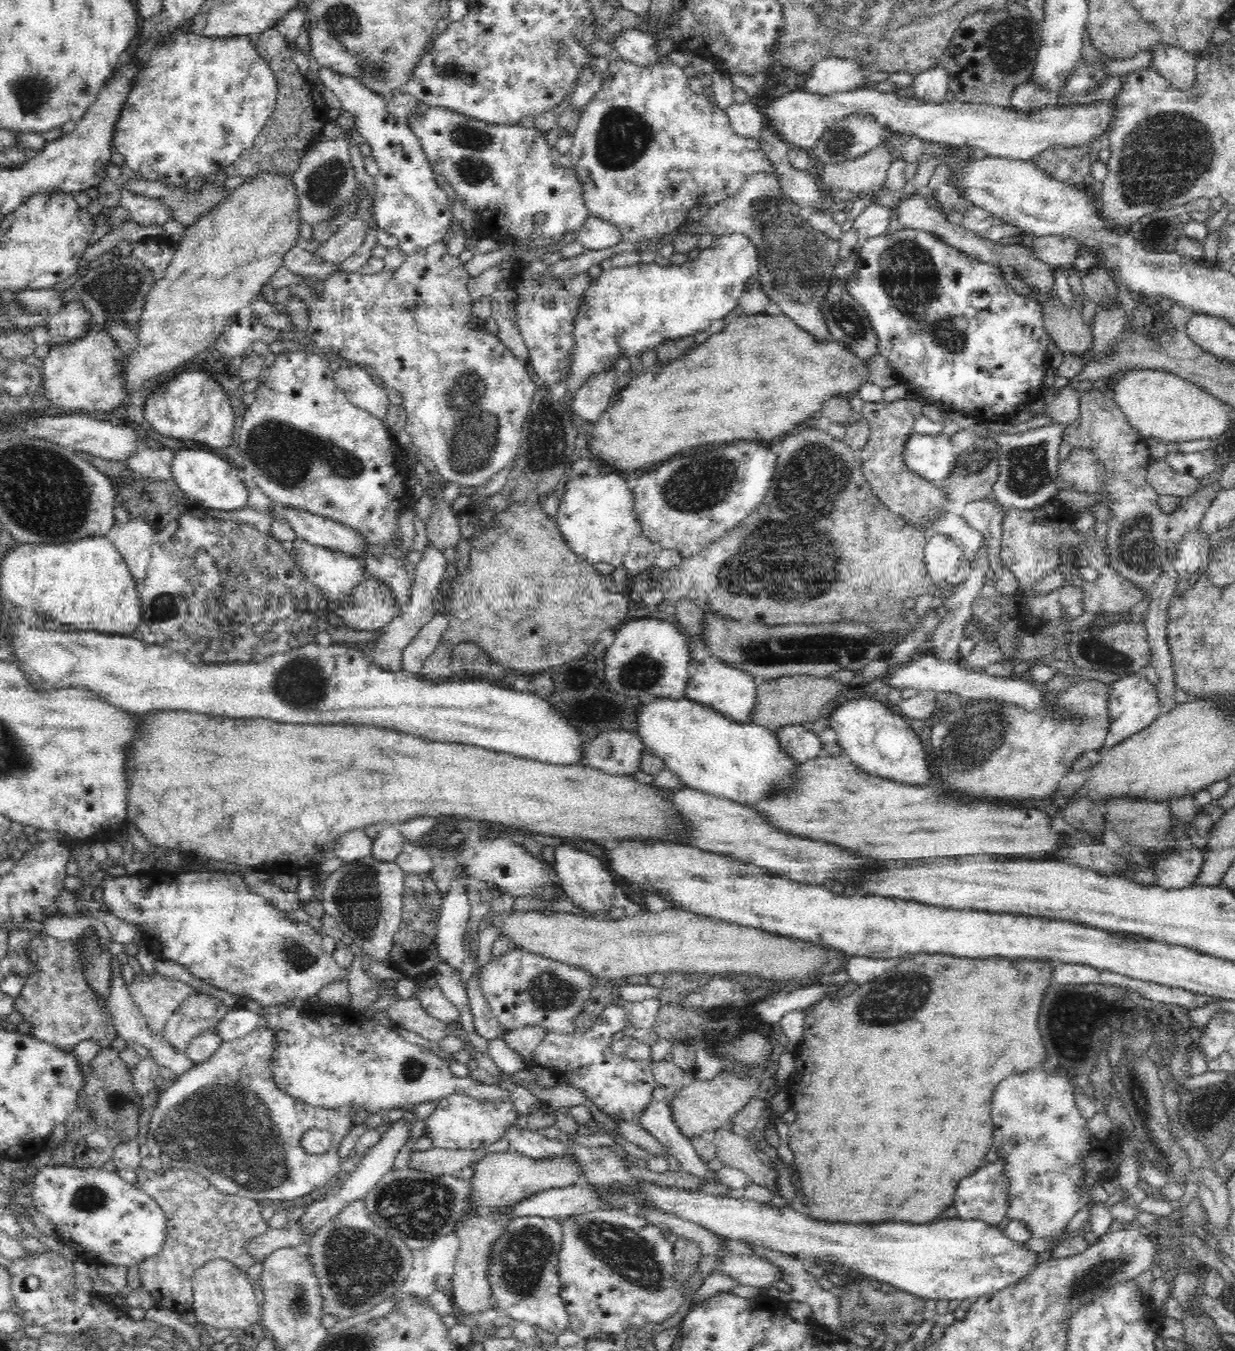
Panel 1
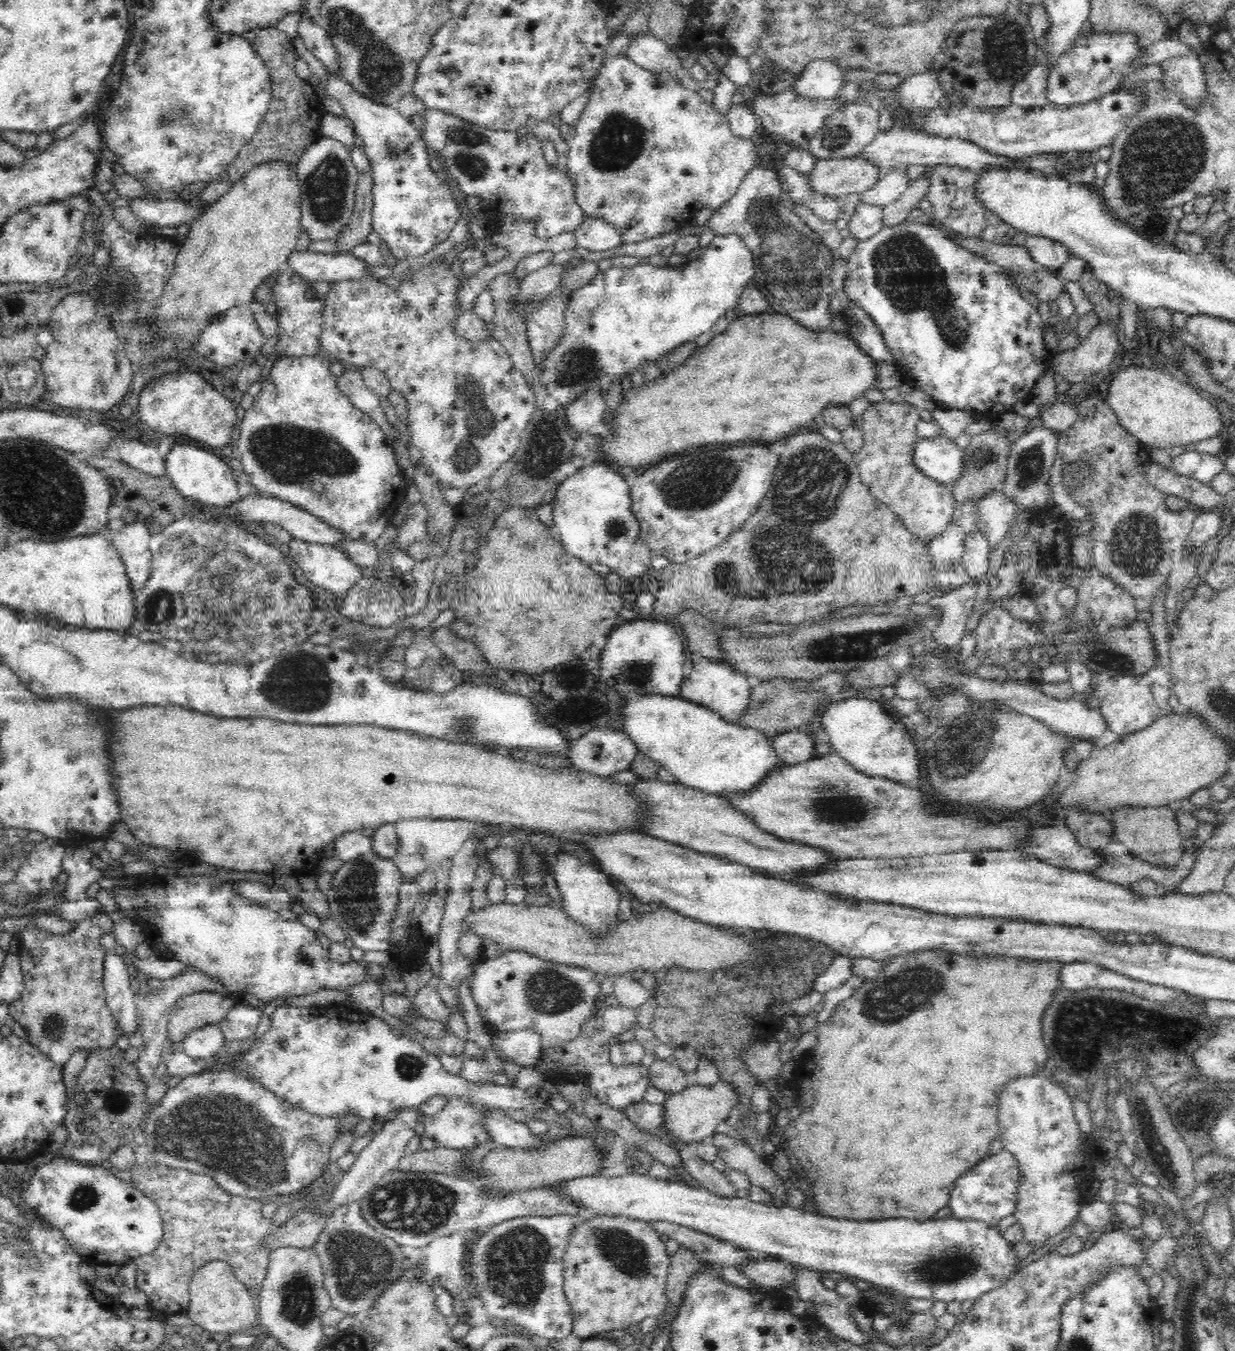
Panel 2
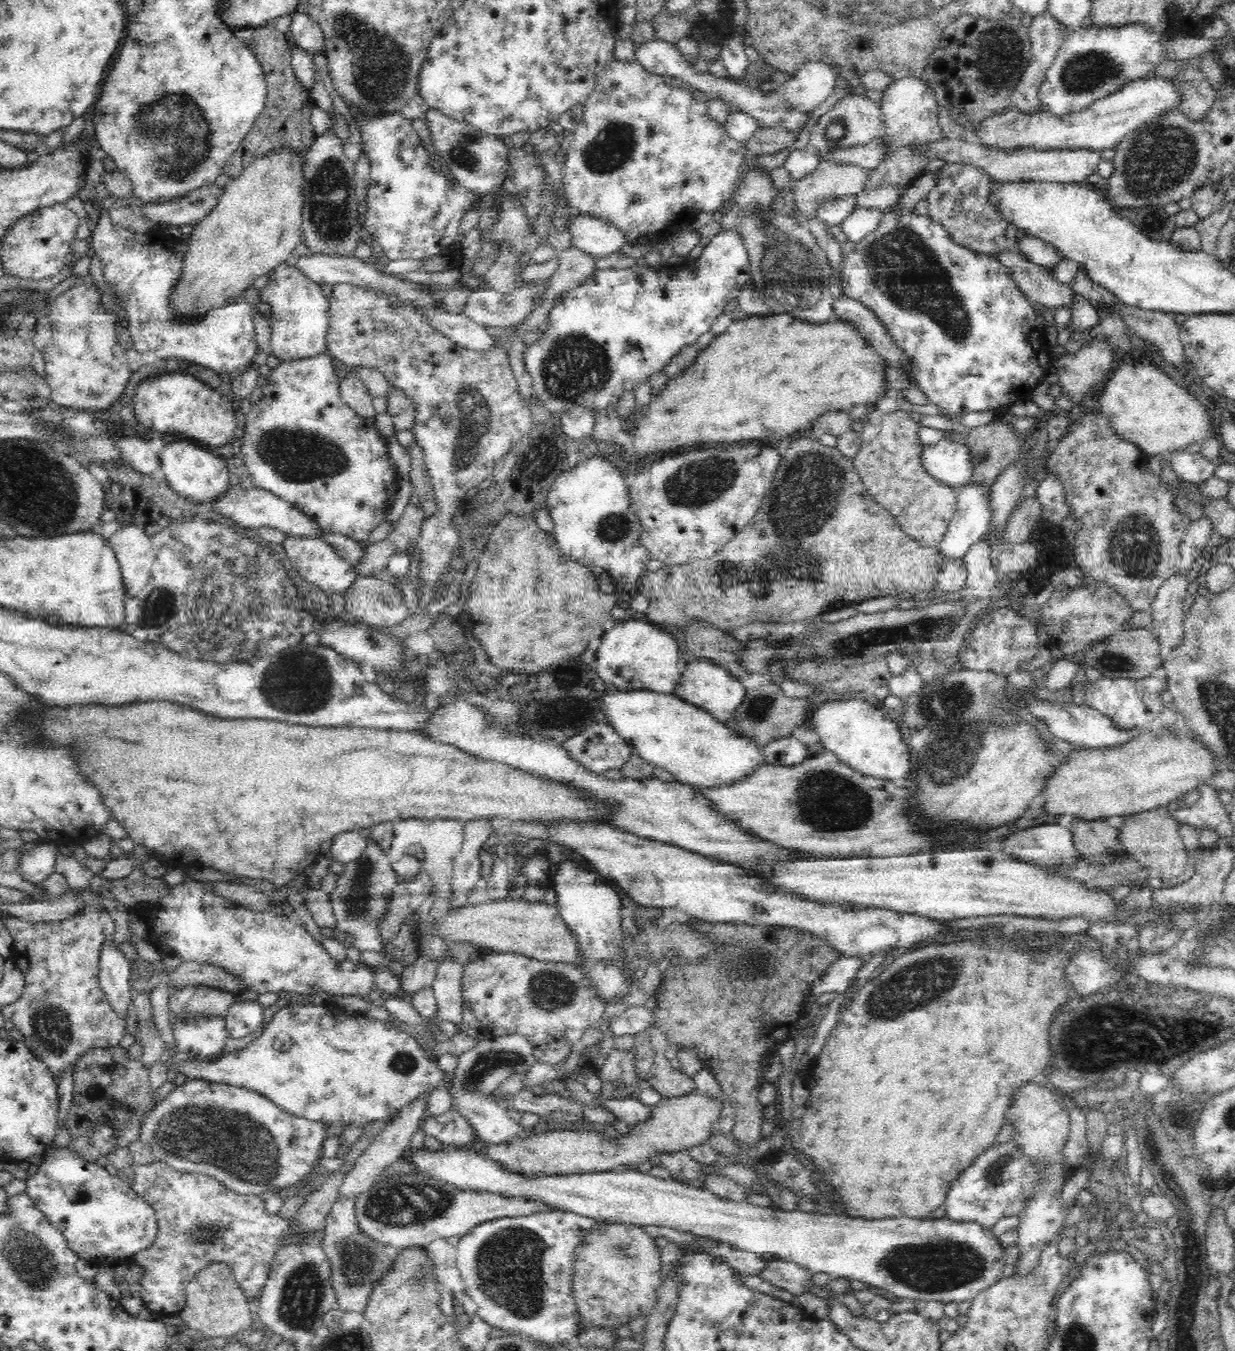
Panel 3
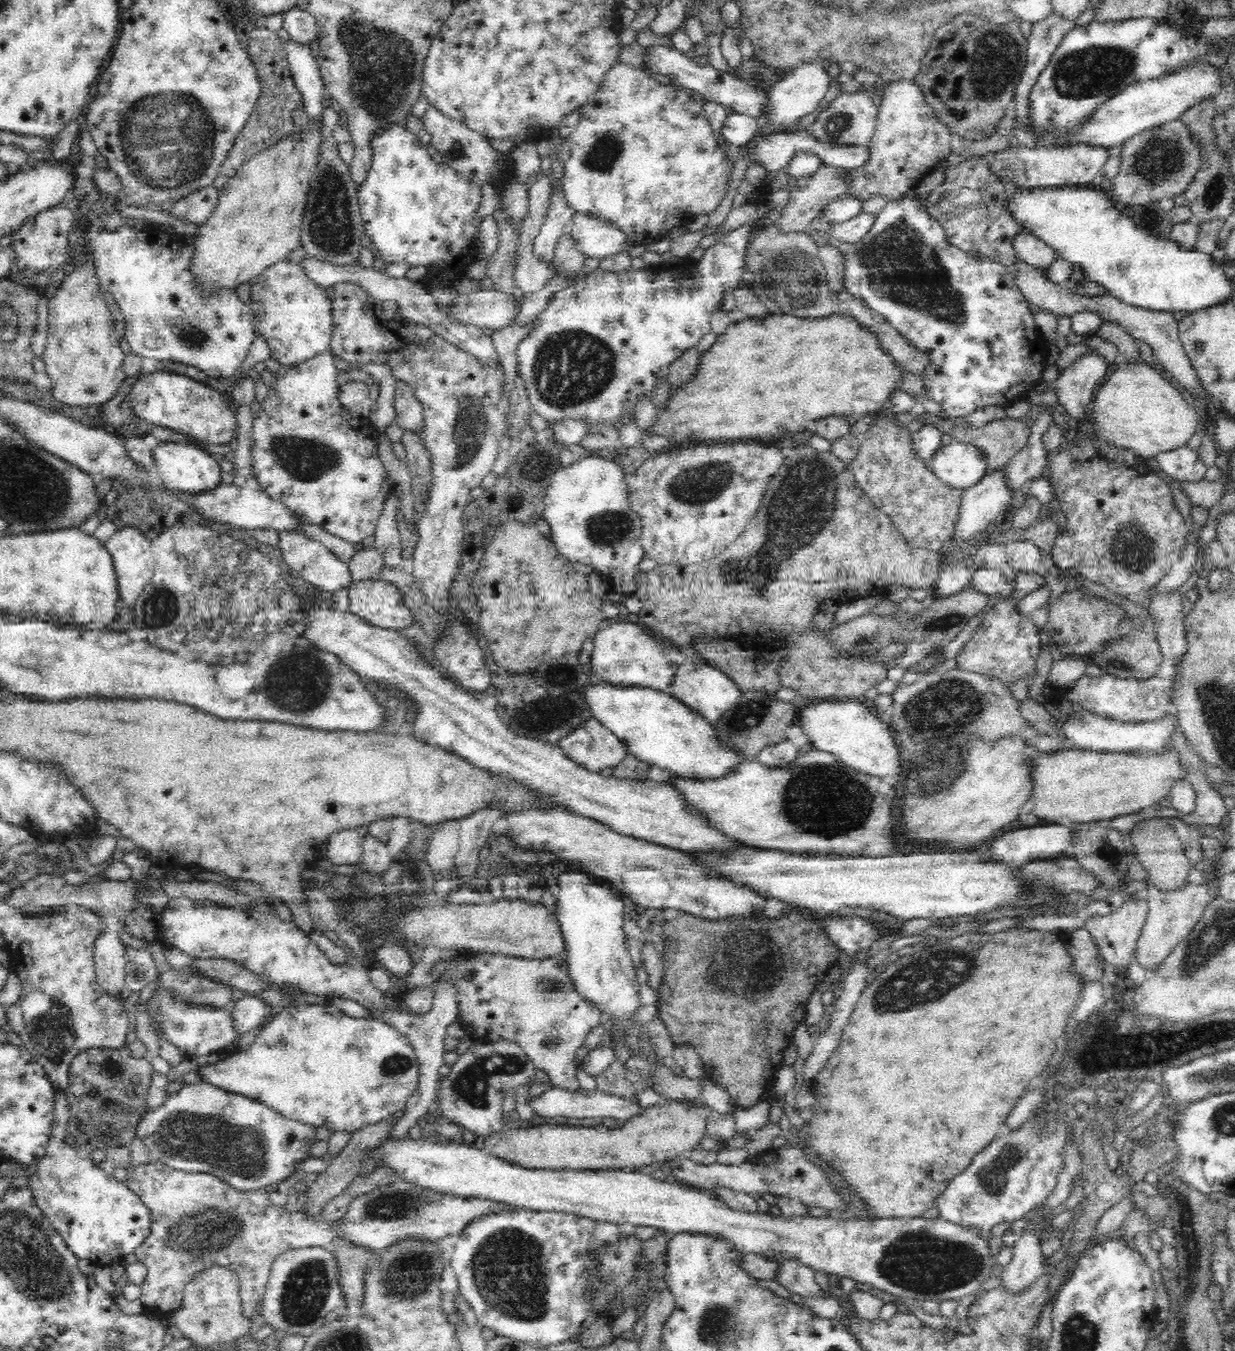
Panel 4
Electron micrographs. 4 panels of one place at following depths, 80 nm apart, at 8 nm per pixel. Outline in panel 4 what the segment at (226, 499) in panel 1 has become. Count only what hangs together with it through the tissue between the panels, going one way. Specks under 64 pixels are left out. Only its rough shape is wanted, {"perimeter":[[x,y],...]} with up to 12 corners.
{"perimeter":[[192,443],[154,448],[163,487],[204,495],[222,485],[222,466]]}

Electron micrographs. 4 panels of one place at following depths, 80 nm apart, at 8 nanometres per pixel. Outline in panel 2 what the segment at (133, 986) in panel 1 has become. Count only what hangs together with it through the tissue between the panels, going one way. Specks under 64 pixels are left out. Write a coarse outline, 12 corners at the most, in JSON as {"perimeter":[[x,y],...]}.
{"perimeter":[[189,967],[163,980],[156,992],[136,995],[144,1043],[136,1062],[142,1084],[158,1082],[156,1068],[168,1016],[194,992],[223,984]]}

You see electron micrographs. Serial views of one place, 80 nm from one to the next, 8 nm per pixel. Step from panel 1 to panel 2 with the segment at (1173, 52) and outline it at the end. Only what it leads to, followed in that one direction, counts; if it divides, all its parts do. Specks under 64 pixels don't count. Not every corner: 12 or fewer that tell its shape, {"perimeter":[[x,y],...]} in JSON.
{"perimeter":[[1197,52],[1161,62],[1164,85],[1188,107],[1204,100]]}

